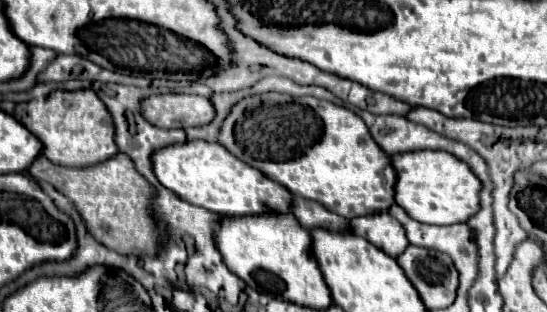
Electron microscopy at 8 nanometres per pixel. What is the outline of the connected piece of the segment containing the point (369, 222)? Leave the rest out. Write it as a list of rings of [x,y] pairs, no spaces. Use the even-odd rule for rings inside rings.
[[[388,212],[358,216],[350,220],[350,228],[354,230],[354,234],[366,238],[370,244],[390,254],[392,258],[402,254],[408,246],[408,238],[404,234],[402,224],[396,218],[392,218]]]

